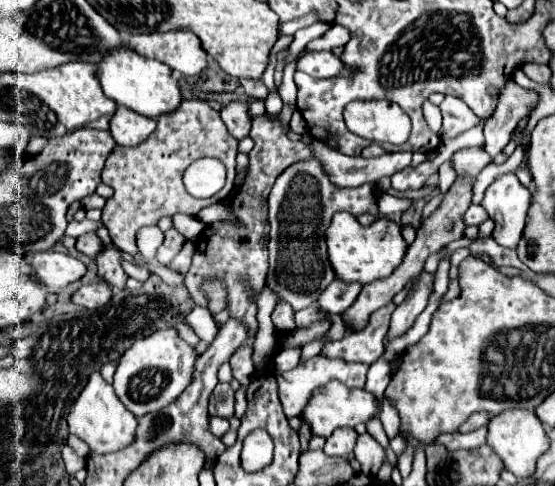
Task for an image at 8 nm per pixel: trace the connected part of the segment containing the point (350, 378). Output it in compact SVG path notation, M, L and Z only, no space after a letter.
M318 353L316 357L312 357L308 361L300 361L294 369L278 373L276 375L278 395L280 395L280 401L282 401L286 417L296 417L296 415L299 415L302 409L304 409L308 397L312 397L312 391L316 387L320 387L320 385L326 385L332 379L336 379L336 381L348 385L348 387L364 387L368 367L370 365L364 365L364 363L346 363L346 361L340 361L340 359L328 359L328 357L322 357L322 353Z

